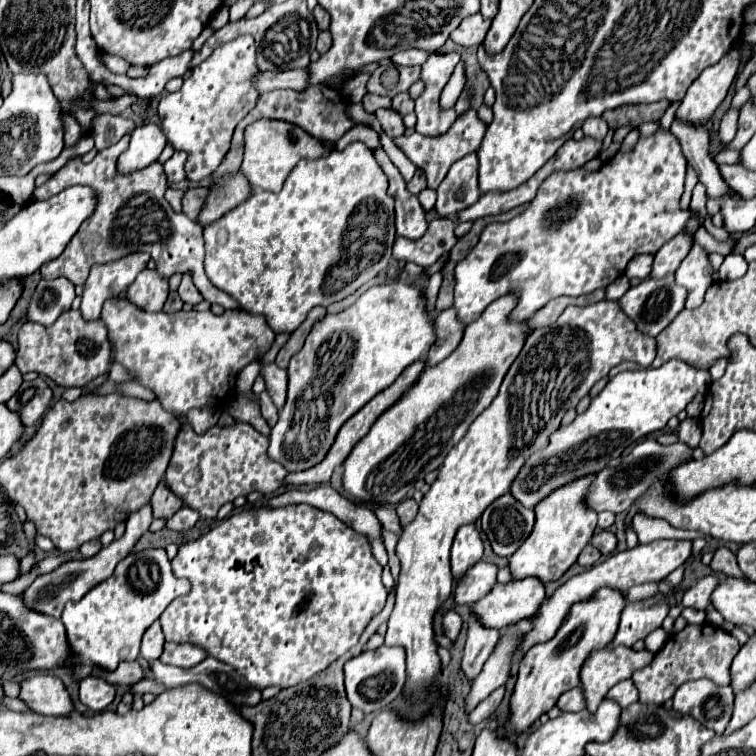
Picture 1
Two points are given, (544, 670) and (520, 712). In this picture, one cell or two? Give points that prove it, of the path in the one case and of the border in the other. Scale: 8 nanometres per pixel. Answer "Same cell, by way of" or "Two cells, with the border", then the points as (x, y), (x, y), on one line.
Same cell, by way of (531, 693)

